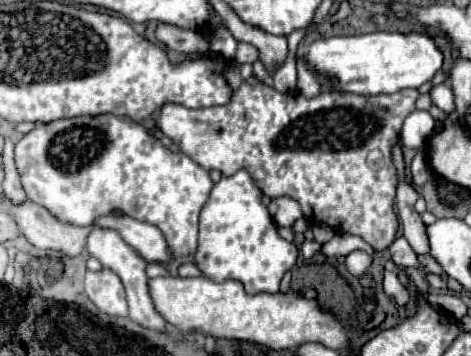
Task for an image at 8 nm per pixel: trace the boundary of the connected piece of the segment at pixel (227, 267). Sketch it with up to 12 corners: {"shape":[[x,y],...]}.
{"shape":[[248,170],[200,212],[194,264],[246,294],[274,294],[292,242]]}

